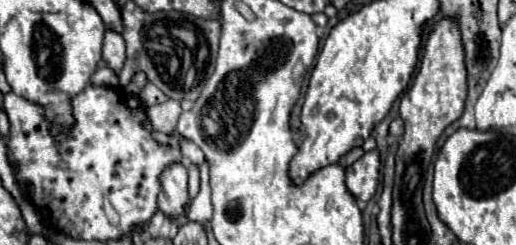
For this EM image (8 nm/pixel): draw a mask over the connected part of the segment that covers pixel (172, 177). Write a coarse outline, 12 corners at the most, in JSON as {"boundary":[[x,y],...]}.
{"boundary":[[173,162],[161,172],[159,210],[183,216],[187,166]]}

